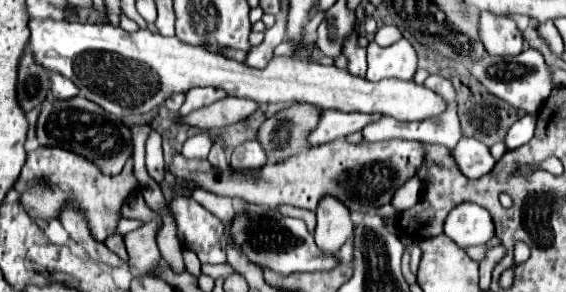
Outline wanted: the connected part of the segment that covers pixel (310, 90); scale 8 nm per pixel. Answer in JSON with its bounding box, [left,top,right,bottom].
[29,17,447,121]

